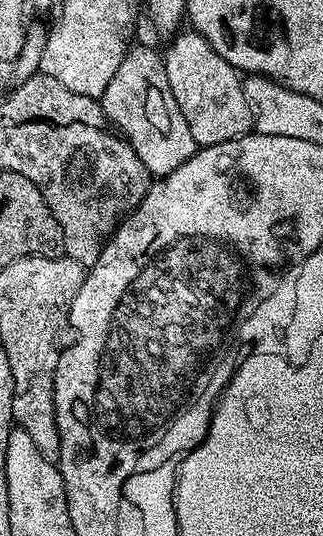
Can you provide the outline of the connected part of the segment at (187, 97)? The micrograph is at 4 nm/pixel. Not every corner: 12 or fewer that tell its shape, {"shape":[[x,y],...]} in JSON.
{"shape":[[196,31],[162,51],[196,144],[249,134],[242,79]]}

